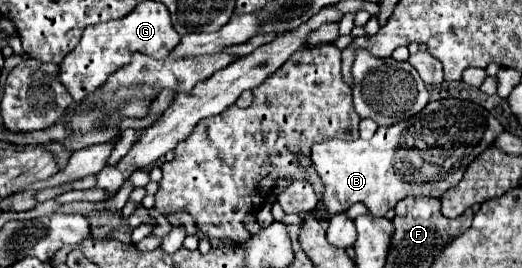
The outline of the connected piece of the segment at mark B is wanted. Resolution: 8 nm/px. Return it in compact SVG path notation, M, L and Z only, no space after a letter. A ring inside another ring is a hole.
M447 98L439 102L429 102L419 114L415 114L407 124L393 124L393 126L379 126L371 140L329 140L321 144L313 144L311 160L317 168L325 184L323 204L329 214L345 212L355 202L365 202L369 212L375 216L385 216L389 208L393 208L399 200L407 196L433 196L441 198L449 188L459 184L467 166L483 154L487 148L493 146L499 134L503 134L501 122L489 114L483 106L467 100Z

